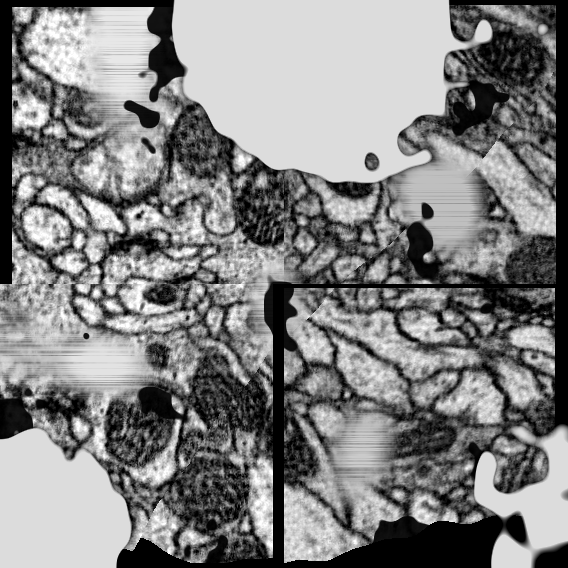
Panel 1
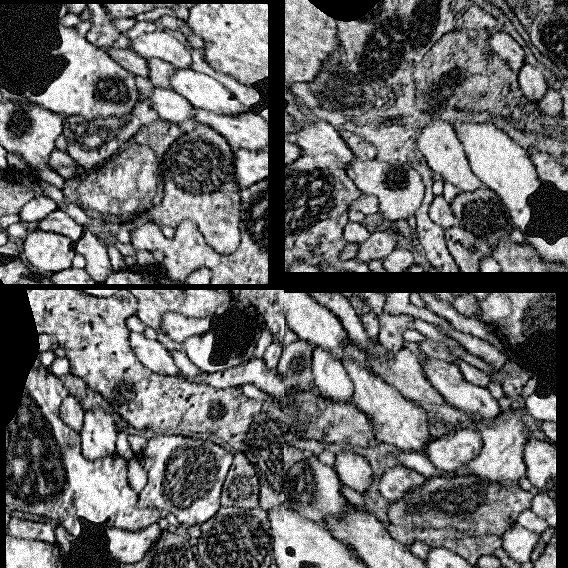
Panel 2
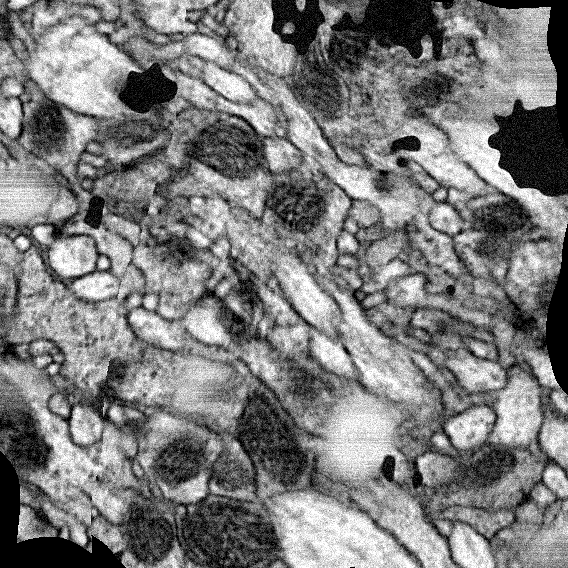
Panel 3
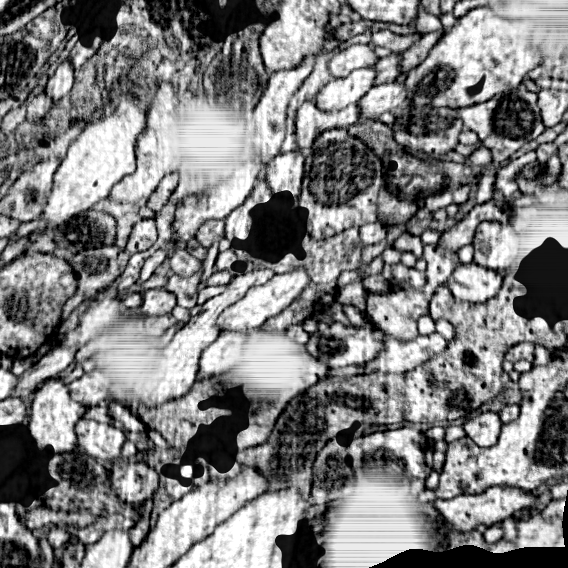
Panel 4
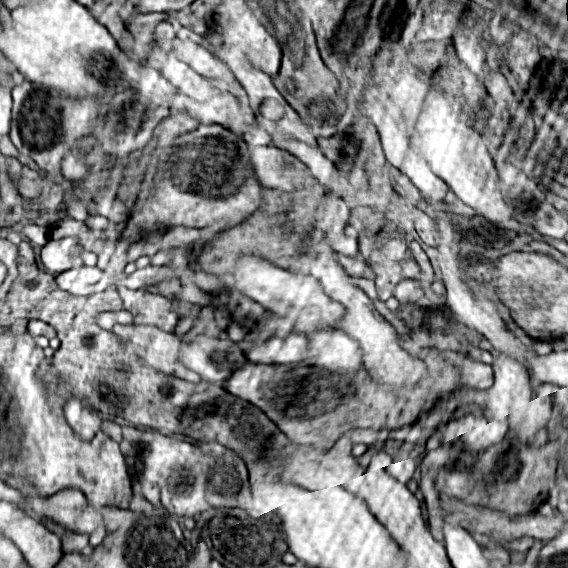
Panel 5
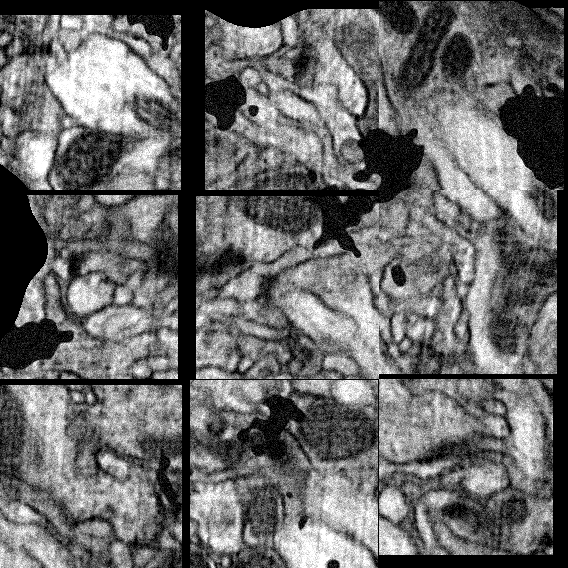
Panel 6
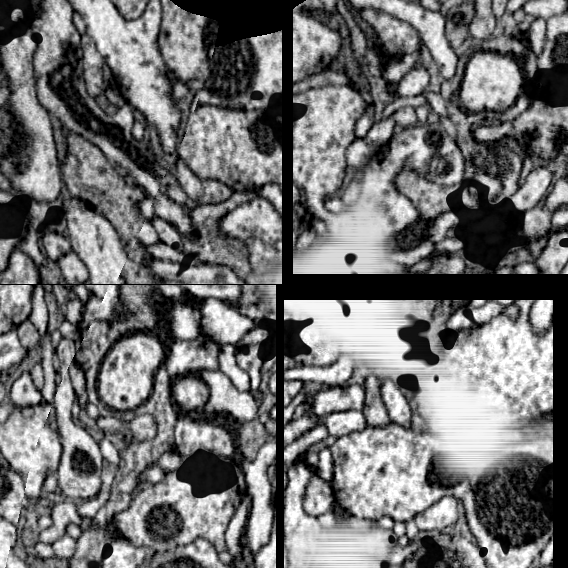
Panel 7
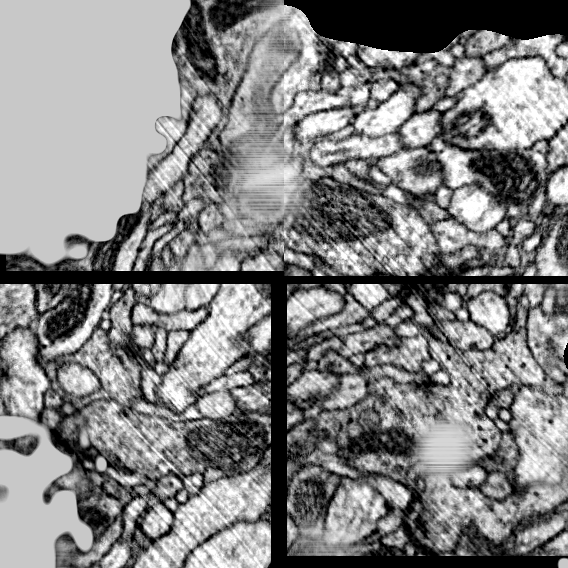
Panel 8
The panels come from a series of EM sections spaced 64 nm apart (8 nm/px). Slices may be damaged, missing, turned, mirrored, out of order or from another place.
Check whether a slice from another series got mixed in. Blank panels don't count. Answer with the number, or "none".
7

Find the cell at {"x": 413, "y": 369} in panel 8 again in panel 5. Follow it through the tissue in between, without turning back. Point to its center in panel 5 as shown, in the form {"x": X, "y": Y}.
{"x": 145, "y": 309}

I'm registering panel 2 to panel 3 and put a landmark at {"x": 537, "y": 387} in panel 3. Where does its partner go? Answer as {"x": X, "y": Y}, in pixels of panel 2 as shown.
{"x": 528, "y": 417}

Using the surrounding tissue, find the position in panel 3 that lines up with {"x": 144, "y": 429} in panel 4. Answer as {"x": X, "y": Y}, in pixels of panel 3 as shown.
{"x": 419, "y": 418}

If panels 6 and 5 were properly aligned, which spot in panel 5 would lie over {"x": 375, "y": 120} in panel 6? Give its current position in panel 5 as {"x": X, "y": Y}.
{"x": 291, "y": 76}

